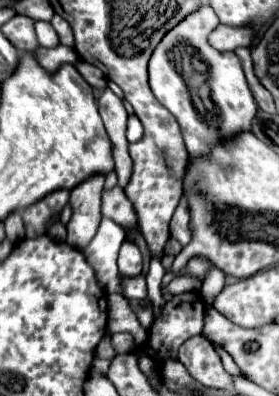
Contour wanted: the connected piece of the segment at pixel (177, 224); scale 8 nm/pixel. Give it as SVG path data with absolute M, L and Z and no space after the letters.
M182 195L176 211L174 211L174 217L170 221L170 235L180 241L180 245L188 245L190 239L192 239L192 227L190 227L190 211L186 207L186 195Z

